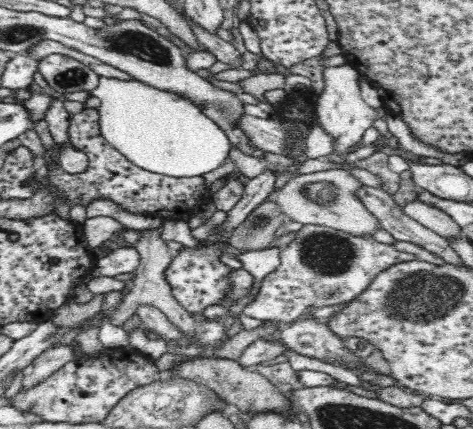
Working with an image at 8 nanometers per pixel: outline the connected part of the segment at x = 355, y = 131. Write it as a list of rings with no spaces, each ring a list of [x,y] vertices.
[[[347,62],[340,66],[328,66],[324,68],[323,79],[326,87],[317,97],[314,103],[314,110],[317,114],[317,124],[321,125],[323,131],[333,139],[336,153],[345,155],[362,141],[362,135],[377,118],[385,120],[386,110],[384,107],[372,108],[364,102],[359,87],[358,78],[360,73]]]

